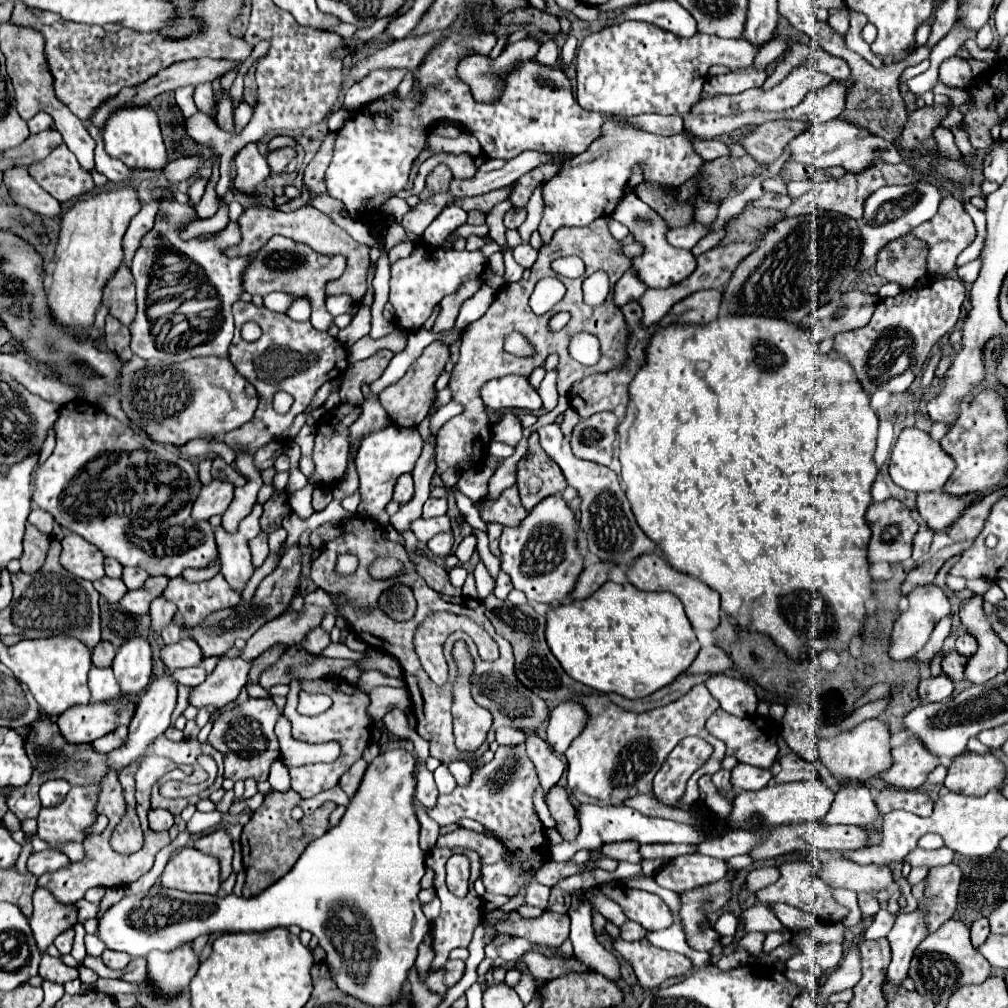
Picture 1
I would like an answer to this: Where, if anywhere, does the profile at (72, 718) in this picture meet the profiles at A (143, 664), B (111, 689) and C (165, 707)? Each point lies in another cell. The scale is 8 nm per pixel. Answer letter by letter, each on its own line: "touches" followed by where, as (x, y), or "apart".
A: touches (128, 693)
B: touches (106, 699)
C: touches (134, 713)

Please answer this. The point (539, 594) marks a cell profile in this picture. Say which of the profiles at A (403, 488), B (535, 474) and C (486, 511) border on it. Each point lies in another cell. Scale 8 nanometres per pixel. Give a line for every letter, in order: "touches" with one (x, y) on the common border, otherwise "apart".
A: apart
B: touches (544, 499)
C: touches (519, 524)

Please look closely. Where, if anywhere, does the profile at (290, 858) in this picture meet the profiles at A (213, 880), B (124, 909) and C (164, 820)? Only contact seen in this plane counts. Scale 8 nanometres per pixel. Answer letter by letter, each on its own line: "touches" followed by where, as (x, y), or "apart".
A: apart
B: touches (289, 870)
C: apart

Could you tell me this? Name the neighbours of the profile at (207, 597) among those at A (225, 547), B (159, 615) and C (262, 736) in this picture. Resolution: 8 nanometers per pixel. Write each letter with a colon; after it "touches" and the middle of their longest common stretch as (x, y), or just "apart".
A: touches (229, 583)
B: touches (171, 602)
C: apart

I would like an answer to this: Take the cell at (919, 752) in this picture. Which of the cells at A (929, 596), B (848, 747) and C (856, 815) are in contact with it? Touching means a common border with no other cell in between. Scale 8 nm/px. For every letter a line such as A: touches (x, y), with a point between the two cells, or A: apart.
A: apart
B: touches (892, 761)
C: apart

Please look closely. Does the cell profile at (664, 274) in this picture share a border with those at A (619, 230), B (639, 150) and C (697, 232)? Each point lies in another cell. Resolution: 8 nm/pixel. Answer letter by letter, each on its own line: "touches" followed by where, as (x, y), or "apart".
A: touches (620, 222)
B: touches (618, 201)
C: touches (674, 244)

